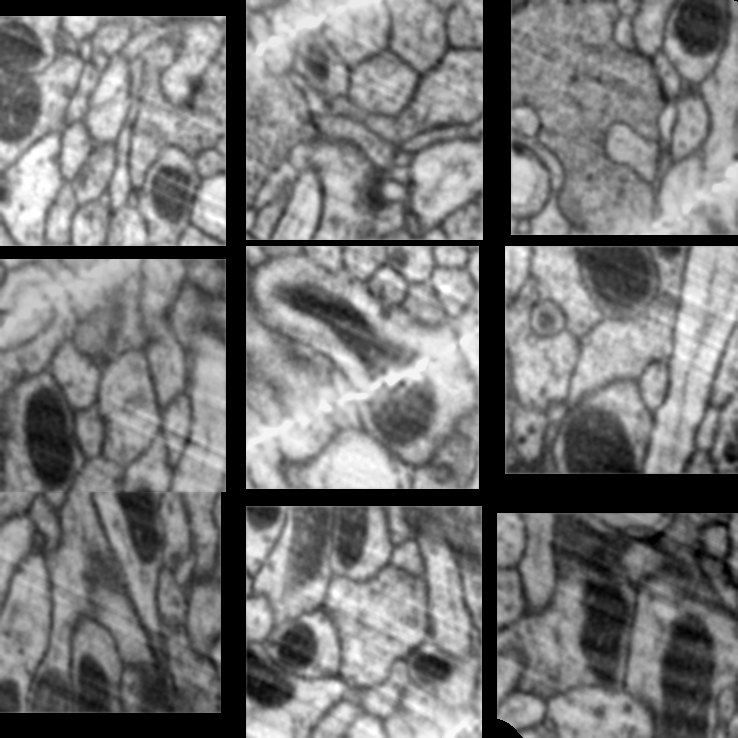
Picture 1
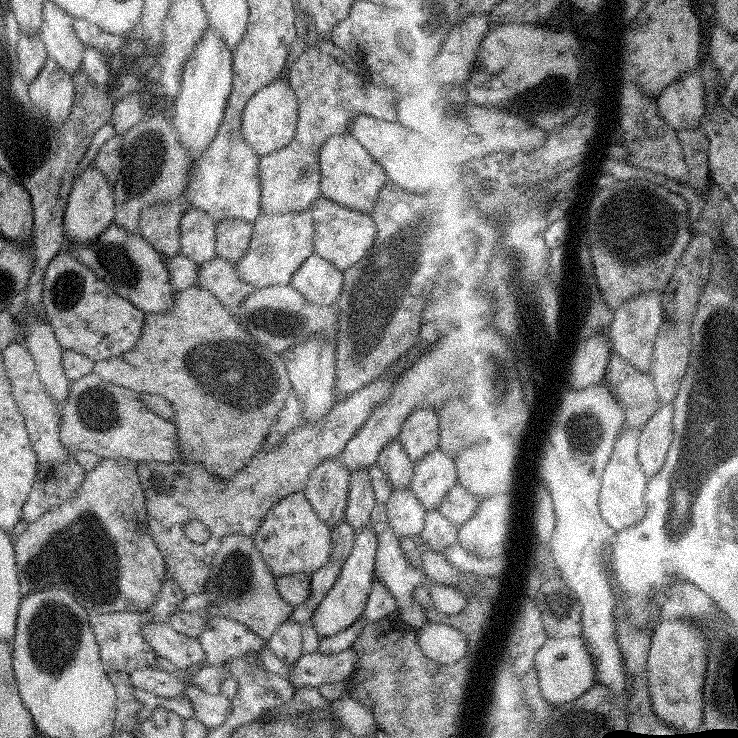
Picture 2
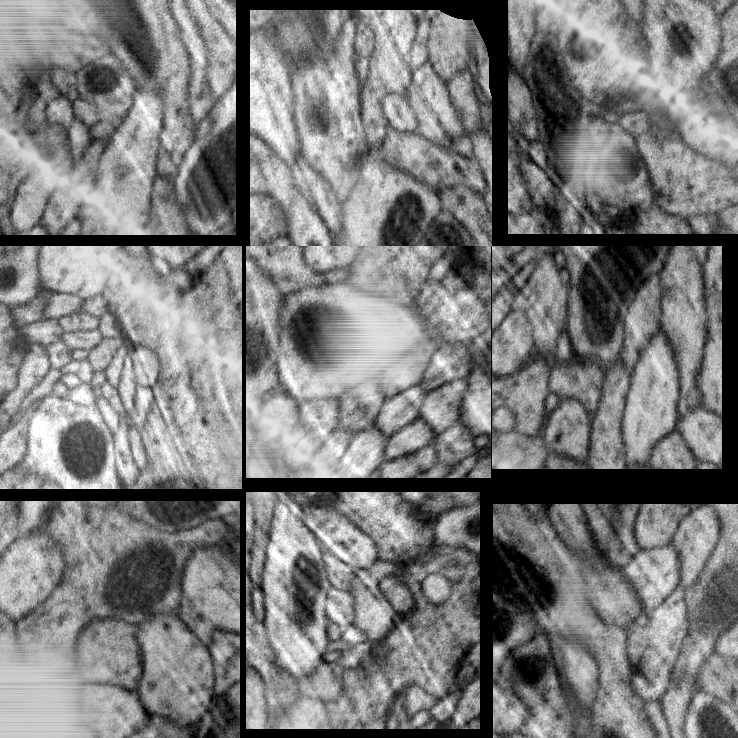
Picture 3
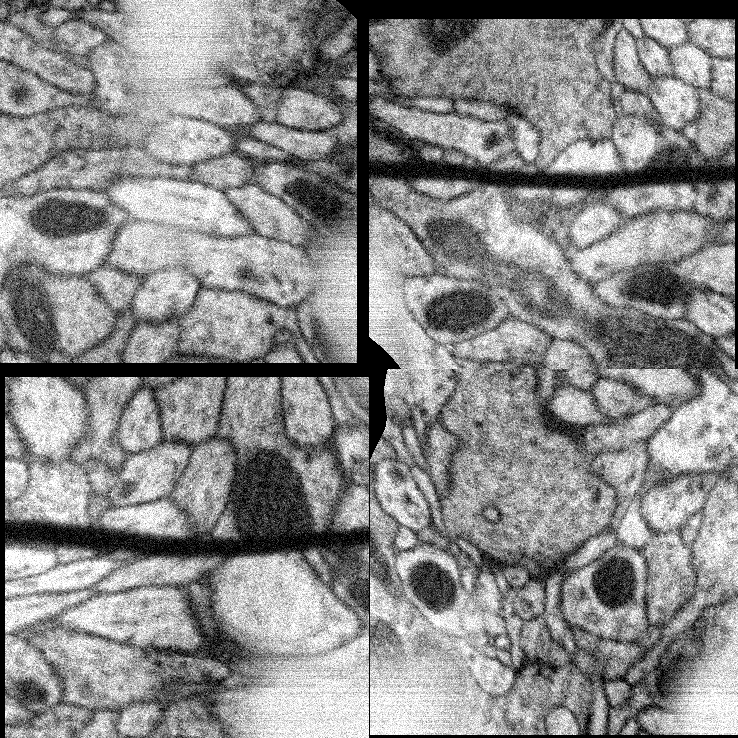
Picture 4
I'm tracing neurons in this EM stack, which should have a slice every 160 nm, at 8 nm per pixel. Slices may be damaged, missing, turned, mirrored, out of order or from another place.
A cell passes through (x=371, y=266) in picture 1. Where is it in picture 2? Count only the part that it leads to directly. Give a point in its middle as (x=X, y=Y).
(x=399, y=470)

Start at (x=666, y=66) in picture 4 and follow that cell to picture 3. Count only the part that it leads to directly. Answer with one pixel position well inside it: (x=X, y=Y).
(x=409, y=440)

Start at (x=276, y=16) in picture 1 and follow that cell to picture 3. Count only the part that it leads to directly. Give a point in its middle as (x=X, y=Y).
(x=566, y=431)

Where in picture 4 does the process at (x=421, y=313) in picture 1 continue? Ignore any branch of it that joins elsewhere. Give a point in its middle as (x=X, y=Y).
(x=714, y=130)

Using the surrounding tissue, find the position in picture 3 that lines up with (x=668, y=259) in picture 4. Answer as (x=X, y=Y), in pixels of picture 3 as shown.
(x=635, y=590)

